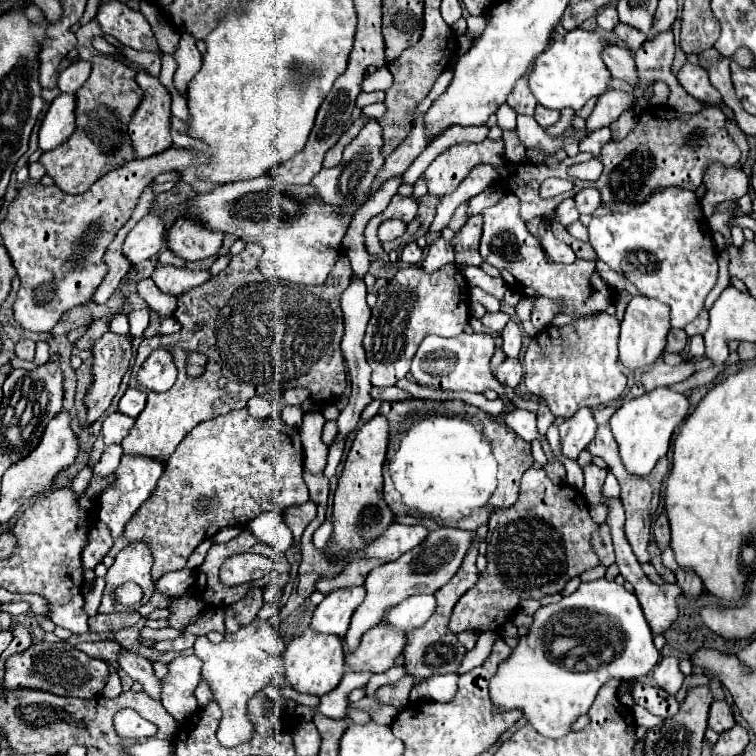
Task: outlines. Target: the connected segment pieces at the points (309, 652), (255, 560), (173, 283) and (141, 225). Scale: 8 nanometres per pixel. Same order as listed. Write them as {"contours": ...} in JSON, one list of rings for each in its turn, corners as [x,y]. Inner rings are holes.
{"contours":[[[[306,628],[302,636],[288,642],[284,652],[284,668],[286,668],[286,680],[292,688],[298,692],[324,696],[330,690],[334,690],[342,676],[344,676],[344,644],[340,636],[334,634],[322,634],[314,632],[312,628]]],[[[246,554],[246,556],[230,556],[220,568],[220,582],[224,586],[242,586],[248,582],[256,582],[264,578],[272,568],[272,562],[264,556]]],[[[158,264],[152,272],[152,278],[156,280],[156,286],[166,294],[182,294],[194,286],[200,286],[210,280],[210,270],[190,270],[190,268],[178,268],[178,266],[164,266]]],[[[150,214],[144,220],[140,220],[132,232],[124,240],[124,254],[132,264],[140,264],[144,260],[150,260],[152,256],[158,256],[162,246],[166,244],[168,228],[160,214]]]]}

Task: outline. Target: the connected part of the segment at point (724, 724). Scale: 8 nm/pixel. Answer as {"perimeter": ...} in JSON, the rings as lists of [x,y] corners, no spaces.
{"perimeter":[[[712,702],[712,708],[710,708],[710,718],[708,718],[708,728],[716,730],[718,734],[720,732],[726,732],[734,726],[734,716],[732,716],[732,708],[726,704],[726,702]]]}

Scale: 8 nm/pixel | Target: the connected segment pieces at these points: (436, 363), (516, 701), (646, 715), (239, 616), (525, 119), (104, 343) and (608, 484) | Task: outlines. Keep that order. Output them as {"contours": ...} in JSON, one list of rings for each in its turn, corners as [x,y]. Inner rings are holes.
{"contours":[[[[462,332],[462,336],[452,336],[452,338],[430,334],[426,336],[426,340],[422,340],[412,360],[410,374],[420,386],[428,386],[436,390],[466,390],[466,392],[478,392],[478,394],[490,388],[504,400],[510,400],[506,388],[498,384],[498,380],[494,380],[492,376],[492,370],[490,370],[492,354],[494,354],[494,338],[490,334]]],[[[604,578],[580,584],[572,596],[562,598],[558,604],[548,604],[536,610],[532,628],[524,638],[520,638],[512,656],[498,668],[496,676],[490,680],[490,698],[496,706],[502,706],[506,710],[520,708],[528,716],[528,722],[542,736],[560,738],[570,732],[570,724],[580,714],[588,712],[600,686],[606,680],[636,680],[646,676],[654,668],[661,655],[653,638],[638,598],[622,584],[608,582]],[[588,654],[592,654],[592,668],[586,662]]],[[[634,705],[632,707],[632,714],[637,726],[651,728],[663,722],[662,718],[651,714],[645,708],[639,705]]],[[[260,588],[250,590],[240,602],[226,608],[226,616],[224,616],[226,632],[236,632],[240,626],[250,624],[250,620],[256,618],[256,614],[260,612],[262,606],[264,606],[262,590]]],[[[517,116],[516,134],[520,142],[528,150],[538,150],[544,154],[554,154],[556,150],[564,148],[562,136],[550,136],[534,118],[530,116]]],[[[106,332],[92,348],[94,354],[94,386],[86,396],[88,404],[88,422],[96,422],[106,408],[110,406],[112,398],[118,392],[122,376],[130,366],[132,356],[132,340],[130,336],[118,336],[114,332]]],[[[608,472],[608,476],[606,476],[606,482],[604,482],[604,494],[606,494],[606,496],[614,496],[614,498],[620,496],[620,486],[618,486],[618,480],[614,478],[612,472]]]]}

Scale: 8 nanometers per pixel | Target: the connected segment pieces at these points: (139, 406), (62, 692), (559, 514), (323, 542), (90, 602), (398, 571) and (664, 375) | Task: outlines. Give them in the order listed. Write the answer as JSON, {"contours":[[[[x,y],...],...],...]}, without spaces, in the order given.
{"contours":[[[[128,388],[124,392],[124,396],[120,398],[120,404],[118,404],[118,410],[130,418],[136,418],[146,406],[146,394],[140,392],[140,390],[134,390],[134,388]]],[[[34,642],[30,648],[10,656],[6,660],[4,690],[46,690],[56,696],[76,696],[90,698],[98,696],[108,680],[108,664],[104,660],[90,658],[70,642]]],[[[530,468],[522,476],[518,500],[508,508],[498,508],[496,512],[492,512],[488,526],[490,526],[486,538],[488,566],[478,576],[478,582],[458,600],[458,604],[452,610],[450,630],[456,634],[464,630],[500,632],[500,628],[518,610],[522,600],[540,600],[542,596],[556,594],[566,586],[568,580],[600,564],[598,556],[590,548],[590,534],[598,528],[598,524],[592,522],[588,514],[588,504],[584,494],[570,484],[554,484],[542,468],[540,470]]],[[[326,520],[316,532],[314,532],[314,538],[312,538],[312,542],[314,542],[314,546],[318,548],[318,550],[322,550],[322,552],[326,552],[326,548],[328,548],[328,542],[330,542],[330,538],[332,538],[332,530],[334,530],[334,526],[332,526],[332,520]]],[[[96,578],[92,582],[90,588],[84,588],[84,610],[94,616],[98,606],[100,606],[100,600],[102,600],[102,592],[104,592],[104,578]]],[[[440,528],[436,532],[430,532],[430,536],[418,548],[412,548],[410,552],[402,554],[394,562],[386,562],[386,564],[374,568],[364,582],[366,598],[356,608],[350,628],[344,636],[344,644],[348,644],[348,652],[354,652],[360,646],[362,632],[366,632],[374,624],[382,622],[388,608],[400,604],[402,600],[406,600],[410,596],[434,594],[436,590],[440,590],[458,572],[458,568],[462,564],[462,556],[466,556],[466,548],[470,548],[472,538],[474,538],[474,532],[464,532],[464,530],[456,530],[456,528]]],[[[690,360],[680,366],[668,366],[664,362],[656,362],[650,370],[640,374],[640,384],[644,386],[646,392],[650,392],[656,386],[672,386],[676,382],[682,382],[692,374],[694,374],[694,368]]]]}

